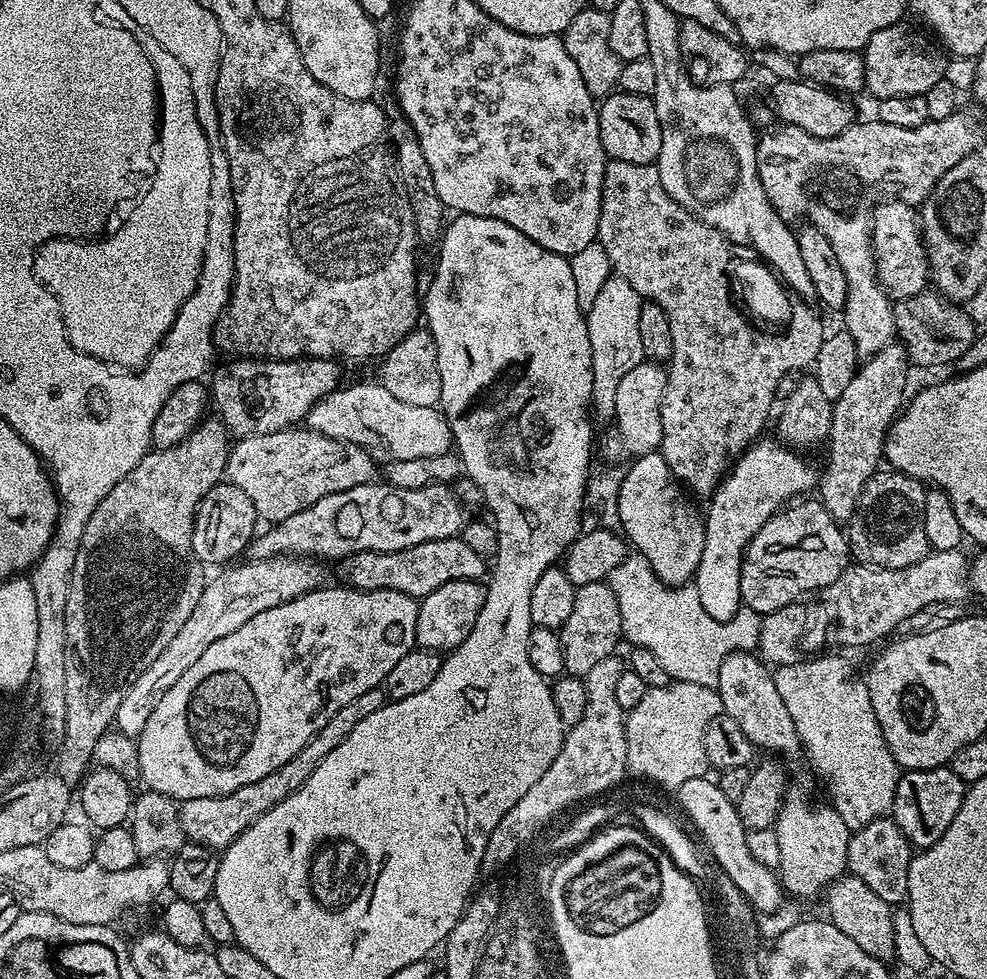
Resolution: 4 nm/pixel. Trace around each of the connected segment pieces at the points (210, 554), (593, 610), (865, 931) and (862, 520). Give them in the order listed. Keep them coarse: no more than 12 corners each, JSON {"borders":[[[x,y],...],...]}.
{"borders":[[[238,486],[202,498],[192,553],[205,566],[245,555],[257,535],[254,504]],[[606,582],[577,588],[558,629],[563,671],[583,678],[622,640]],[[845,874],[823,893],[826,919],[870,958],[896,955],[893,905]],[[878,470],[846,524],[851,555],[914,566],[930,549],[926,488]]]}

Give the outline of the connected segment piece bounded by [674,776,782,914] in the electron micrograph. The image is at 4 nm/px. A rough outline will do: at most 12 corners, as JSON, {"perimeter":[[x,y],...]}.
{"perimeter":[[700,776],[674,792],[715,867],[757,913],[780,877],[750,854],[735,803]]}

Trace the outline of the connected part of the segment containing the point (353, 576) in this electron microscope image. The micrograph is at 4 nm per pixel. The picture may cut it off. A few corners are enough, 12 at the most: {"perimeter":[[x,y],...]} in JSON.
{"perimeter":[[459,536],[393,552],[353,552],[360,592],[417,598],[480,582],[486,558]]}

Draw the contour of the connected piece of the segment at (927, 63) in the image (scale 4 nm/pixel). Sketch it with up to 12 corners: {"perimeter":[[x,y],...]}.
{"perimeter":[[907,22],[862,49],[877,101],[923,96],[945,53]]}

